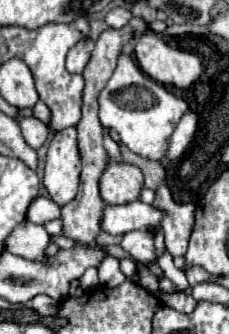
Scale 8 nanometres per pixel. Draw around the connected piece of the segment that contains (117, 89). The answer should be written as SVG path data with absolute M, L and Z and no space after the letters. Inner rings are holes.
M121 54L117 60L117 68L109 78L105 90L99 96L99 118L105 128L113 128L121 136L121 144L125 144L131 152L161 162L169 150L171 134L187 112L187 102L175 94L171 94L163 84L155 82L127 54Z

